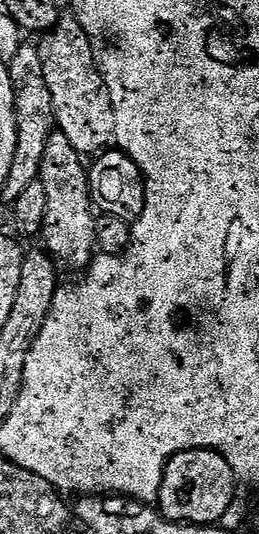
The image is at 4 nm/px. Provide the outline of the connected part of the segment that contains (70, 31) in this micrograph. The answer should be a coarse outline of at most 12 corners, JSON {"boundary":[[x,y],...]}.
{"boundary":[[80,22],[36,45],[57,131],[109,149],[116,114]]}

